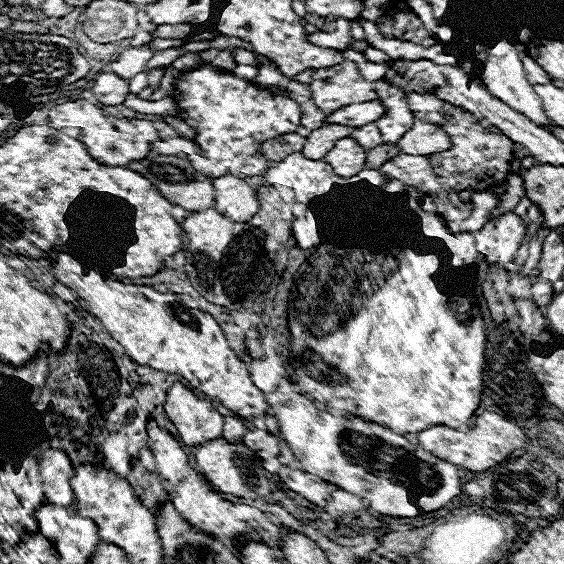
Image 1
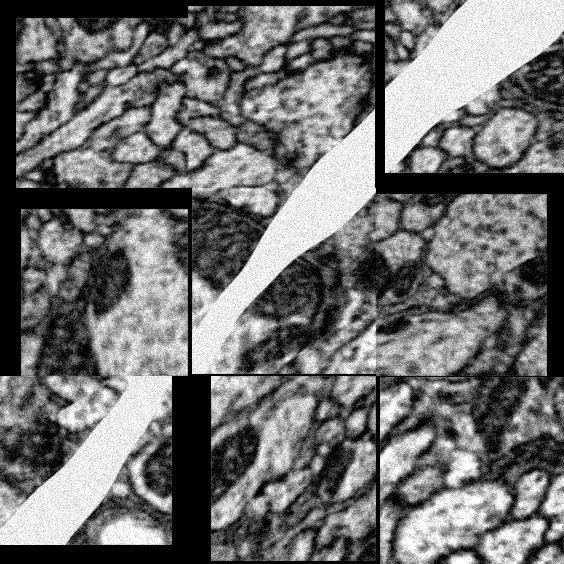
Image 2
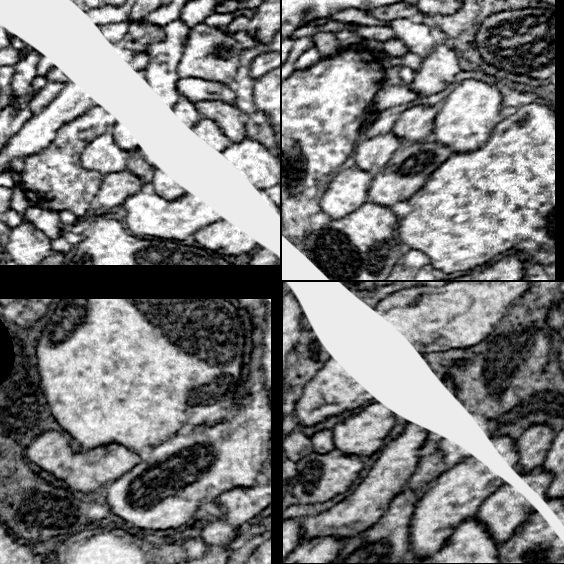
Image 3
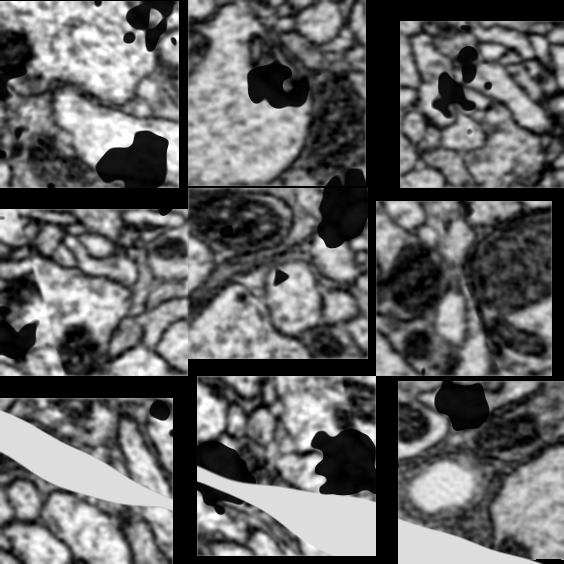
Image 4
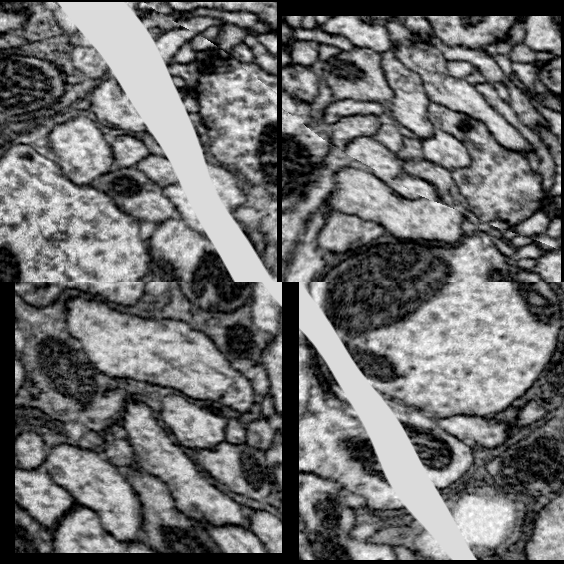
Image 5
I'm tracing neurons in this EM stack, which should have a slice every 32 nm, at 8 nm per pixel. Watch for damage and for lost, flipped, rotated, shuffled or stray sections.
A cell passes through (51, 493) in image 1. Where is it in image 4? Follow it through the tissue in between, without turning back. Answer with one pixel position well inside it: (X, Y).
(24, 497)

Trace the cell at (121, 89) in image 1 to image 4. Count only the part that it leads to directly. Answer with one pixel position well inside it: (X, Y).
(332, 254)

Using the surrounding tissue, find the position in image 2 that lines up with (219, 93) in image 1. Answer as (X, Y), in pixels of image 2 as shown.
(330, 81)

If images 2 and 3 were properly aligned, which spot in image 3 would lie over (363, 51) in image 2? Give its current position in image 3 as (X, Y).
(374, 50)

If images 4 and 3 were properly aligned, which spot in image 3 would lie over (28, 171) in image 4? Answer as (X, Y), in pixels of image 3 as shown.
(540, 342)

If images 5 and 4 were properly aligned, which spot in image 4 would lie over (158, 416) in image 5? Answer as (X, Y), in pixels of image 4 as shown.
(145, 430)

